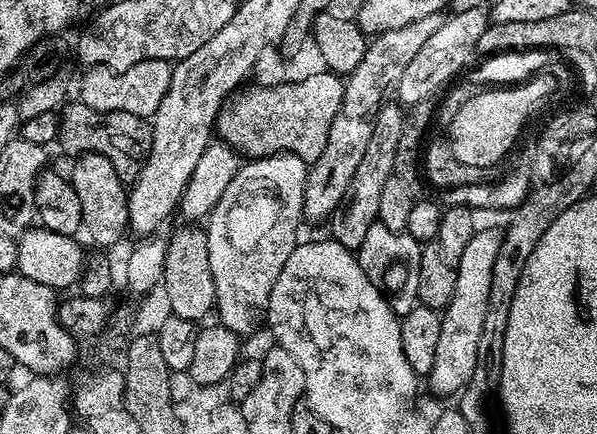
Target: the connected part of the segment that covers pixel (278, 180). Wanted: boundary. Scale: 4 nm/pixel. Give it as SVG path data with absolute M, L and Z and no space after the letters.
M275 153L271 157L246 160L235 179L227 183L223 199L219 199L209 212L205 234L207 255L211 255L211 277L215 279L215 313L221 316L218 317L220 324L242 339L248 338L248 333L255 332L260 325L262 328L269 311L271 287L275 287L275 279L279 279L279 271L283 271L287 255L291 255L299 243L297 228L303 225L306 172L307 163L293 153Z

